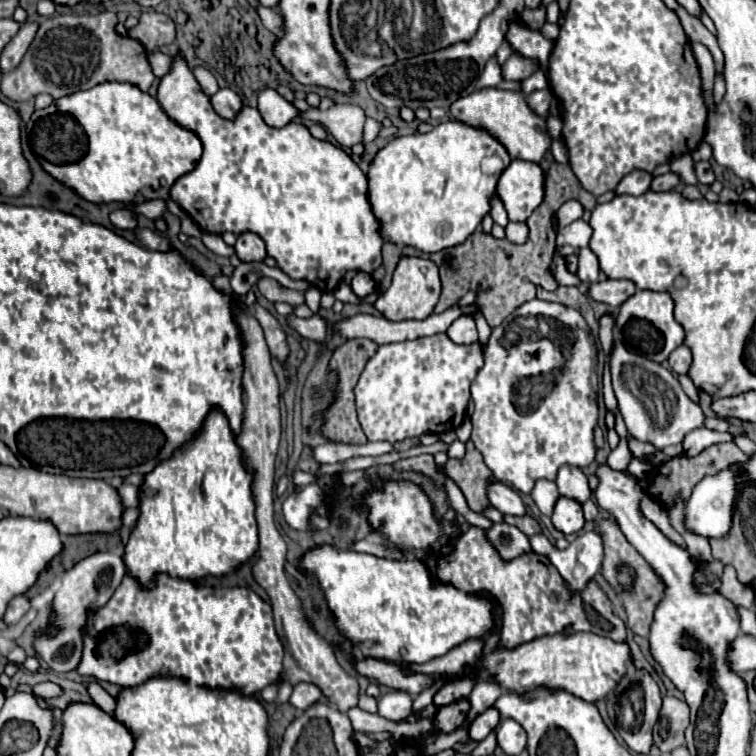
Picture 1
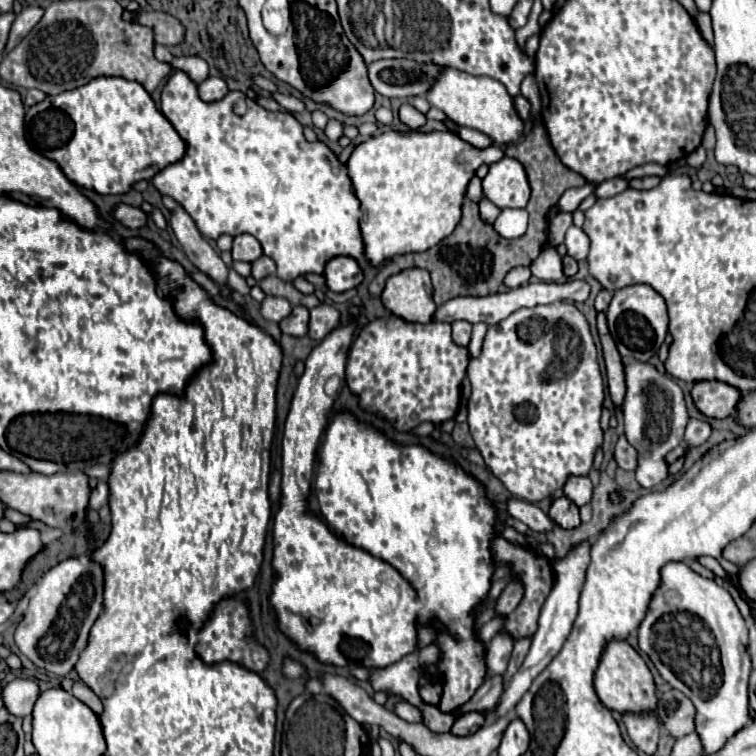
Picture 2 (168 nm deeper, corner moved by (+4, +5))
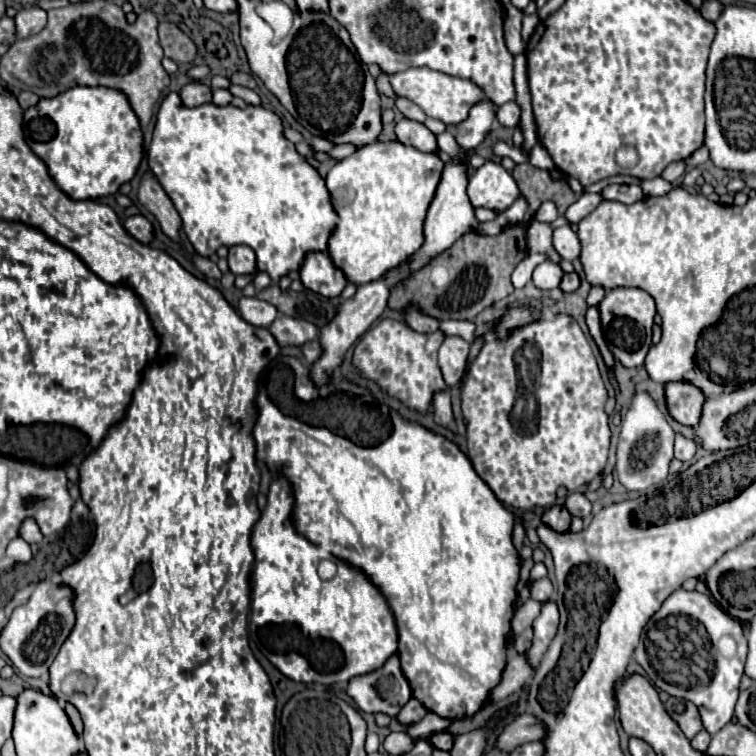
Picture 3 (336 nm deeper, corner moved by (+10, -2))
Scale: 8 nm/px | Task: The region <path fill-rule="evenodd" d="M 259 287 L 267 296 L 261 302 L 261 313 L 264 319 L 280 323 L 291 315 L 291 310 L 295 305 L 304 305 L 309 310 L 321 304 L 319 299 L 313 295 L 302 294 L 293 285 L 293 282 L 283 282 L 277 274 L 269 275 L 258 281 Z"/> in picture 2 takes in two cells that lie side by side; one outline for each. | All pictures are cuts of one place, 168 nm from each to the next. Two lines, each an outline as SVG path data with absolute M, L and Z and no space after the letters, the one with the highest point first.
M277 274L261 279L261 281L258 281L258 285L265 292L266 296L283 297L291 303L291 306L304 305L310 310L321 304L315 294L303 295L301 291L296 289L293 282L283 282L282 279L277 277Z
M267 296L260 305L264 319L278 324L289 317L291 310L294 308L287 299L275 296Z

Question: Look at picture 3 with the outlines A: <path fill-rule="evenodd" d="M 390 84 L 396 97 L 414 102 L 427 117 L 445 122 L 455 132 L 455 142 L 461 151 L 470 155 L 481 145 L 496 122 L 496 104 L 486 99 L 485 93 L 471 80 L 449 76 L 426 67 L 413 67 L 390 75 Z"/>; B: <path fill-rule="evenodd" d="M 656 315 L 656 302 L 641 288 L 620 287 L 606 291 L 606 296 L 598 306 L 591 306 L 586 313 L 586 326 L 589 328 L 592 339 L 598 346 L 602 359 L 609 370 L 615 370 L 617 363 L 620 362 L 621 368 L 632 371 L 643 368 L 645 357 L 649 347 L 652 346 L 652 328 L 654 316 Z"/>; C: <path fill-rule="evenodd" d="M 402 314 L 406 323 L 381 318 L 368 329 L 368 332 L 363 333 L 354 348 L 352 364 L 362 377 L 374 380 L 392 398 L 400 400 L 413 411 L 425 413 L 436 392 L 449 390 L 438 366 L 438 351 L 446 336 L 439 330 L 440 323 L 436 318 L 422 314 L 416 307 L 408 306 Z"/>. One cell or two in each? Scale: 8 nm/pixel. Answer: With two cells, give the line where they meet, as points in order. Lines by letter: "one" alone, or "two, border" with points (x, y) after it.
A: two, border (485, 99), (477, 101), (468, 110), (465, 119), (456, 123), (451, 128)
B: two, border (598, 306), (599, 322), (604, 342), (616, 363)
C: two, border (405, 323), (419, 332), (438, 330)

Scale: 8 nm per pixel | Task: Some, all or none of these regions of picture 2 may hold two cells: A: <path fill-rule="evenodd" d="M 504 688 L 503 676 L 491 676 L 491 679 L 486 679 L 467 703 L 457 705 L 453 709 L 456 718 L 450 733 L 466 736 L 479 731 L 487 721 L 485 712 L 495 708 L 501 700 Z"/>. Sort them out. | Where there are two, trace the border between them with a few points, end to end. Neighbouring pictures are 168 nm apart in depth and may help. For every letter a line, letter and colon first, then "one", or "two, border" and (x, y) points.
A: two, border (484, 713), (479, 710), (468, 710), (456, 716)

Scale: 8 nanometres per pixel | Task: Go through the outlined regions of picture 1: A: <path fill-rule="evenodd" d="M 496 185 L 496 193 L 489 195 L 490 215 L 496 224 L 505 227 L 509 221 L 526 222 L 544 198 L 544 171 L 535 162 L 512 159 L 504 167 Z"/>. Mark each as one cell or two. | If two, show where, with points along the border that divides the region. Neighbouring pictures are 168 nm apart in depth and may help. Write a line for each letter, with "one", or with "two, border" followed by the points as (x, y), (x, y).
A: two, border (496, 193), (504, 207), (510, 220)

